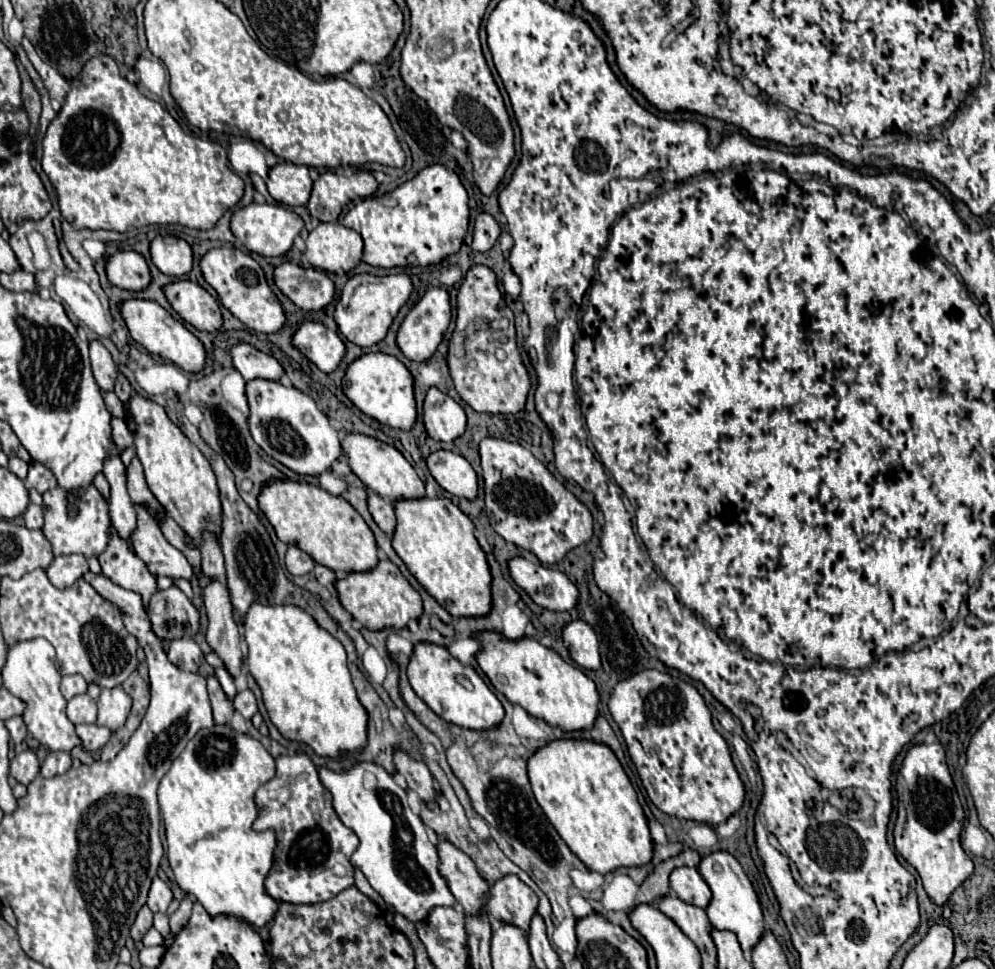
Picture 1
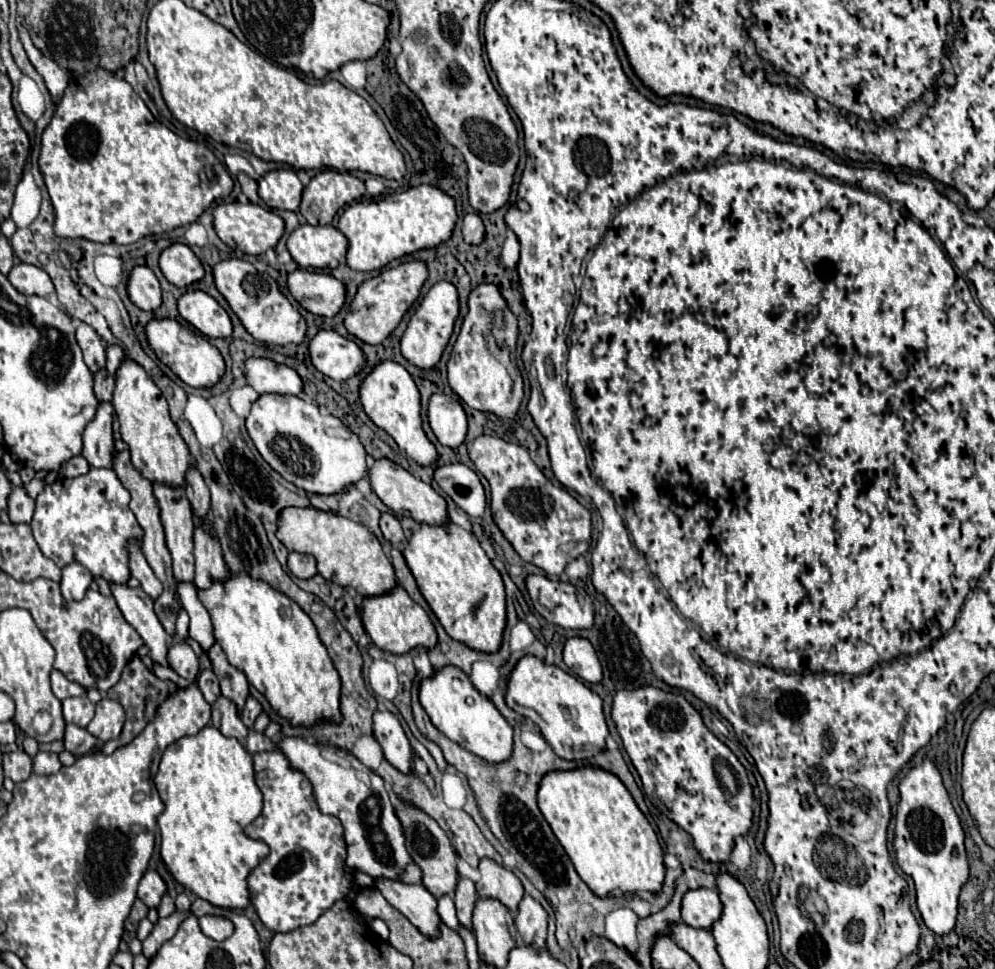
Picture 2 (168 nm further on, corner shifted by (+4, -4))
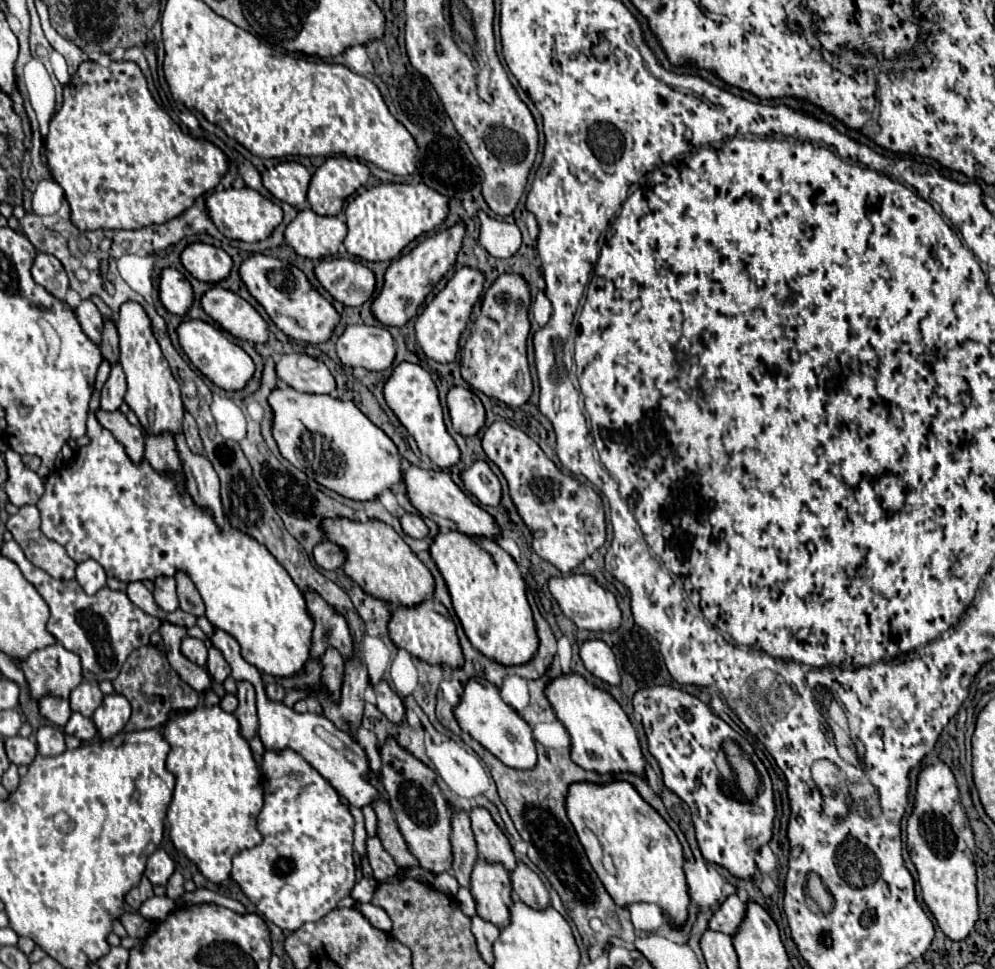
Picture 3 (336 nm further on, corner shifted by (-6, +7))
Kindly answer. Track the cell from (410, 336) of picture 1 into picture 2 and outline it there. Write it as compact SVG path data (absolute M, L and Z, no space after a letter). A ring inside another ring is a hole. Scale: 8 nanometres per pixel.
M452 282L434 284L408 322L408 328L400 340L402 356L418 368L424 368L424 370L434 368L440 362L442 352L444 352L444 348L452 336L458 312L460 312L460 302L458 302L456 286Z

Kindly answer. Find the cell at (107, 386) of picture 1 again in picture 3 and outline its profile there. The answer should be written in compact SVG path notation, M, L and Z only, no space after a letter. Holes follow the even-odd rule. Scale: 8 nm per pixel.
M82 301L74 311L76 311L76 317L78 317L80 325L82 325L82 331L88 335L88 339L92 343L100 345L104 321L102 321L102 315L96 309L96 305L92 301Z

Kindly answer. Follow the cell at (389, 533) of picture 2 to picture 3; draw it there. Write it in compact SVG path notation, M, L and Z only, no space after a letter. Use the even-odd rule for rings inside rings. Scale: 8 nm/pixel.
M406 513L400 517L400 523L402 523L402 529L406 535L410 537L416 537L416 539L422 539L424 535L428 535L428 527L424 525L422 517L420 515L412 515L412 513Z

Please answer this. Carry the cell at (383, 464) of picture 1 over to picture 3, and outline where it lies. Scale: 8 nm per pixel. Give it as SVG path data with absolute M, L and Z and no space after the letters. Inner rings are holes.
M408 465L402 469L402 477L410 503L420 511L420 515L432 519L440 529L444 531L458 529L460 533L466 535L484 535L492 539L498 535L498 527L494 519L476 503L472 503L472 499L464 491L460 491L460 487L450 479L446 471L434 471L434 469L426 471L416 465Z

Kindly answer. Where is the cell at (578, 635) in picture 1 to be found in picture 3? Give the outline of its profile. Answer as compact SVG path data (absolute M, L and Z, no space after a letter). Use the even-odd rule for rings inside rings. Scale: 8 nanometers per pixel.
M586 639L580 645L580 659L584 661L584 667L598 679L610 685L620 683L620 675L616 669L614 653L602 639Z

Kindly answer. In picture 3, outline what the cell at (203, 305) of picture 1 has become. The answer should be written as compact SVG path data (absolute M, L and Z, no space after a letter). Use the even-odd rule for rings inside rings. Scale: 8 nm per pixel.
M214 285L208 291L204 291L204 295L200 297L200 305L230 335L244 341L266 343L266 321L240 295Z

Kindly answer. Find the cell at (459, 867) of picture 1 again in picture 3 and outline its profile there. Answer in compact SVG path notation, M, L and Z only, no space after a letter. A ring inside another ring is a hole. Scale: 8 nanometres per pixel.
M388 739L386 745L380 749L380 757L382 757L380 779L386 787L388 803L396 811L398 829L404 841L408 843L412 853L416 853L420 867L424 867L426 871L434 875L450 871L452 869L452 845L450 845L452 811L436 785L434 771L428 769L422 761L418 761L410 753L404 753L404 749L400 749L400 745L396 745L396 741L392 739Z

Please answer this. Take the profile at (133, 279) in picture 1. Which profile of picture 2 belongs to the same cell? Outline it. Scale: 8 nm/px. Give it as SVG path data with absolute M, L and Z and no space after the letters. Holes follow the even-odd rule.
M136 266L132 270L130 280L128 280L128 294L132 302L146 312L154 312L162 304L160 282L156 274L146 266Z

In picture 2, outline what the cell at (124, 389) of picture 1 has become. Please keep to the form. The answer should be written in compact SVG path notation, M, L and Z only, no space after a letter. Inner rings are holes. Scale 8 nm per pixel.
M108 344L106 346L106 370L110 374L114 374L118 370L118 366L122 364L122 358L124 358L124 352L118 344Z

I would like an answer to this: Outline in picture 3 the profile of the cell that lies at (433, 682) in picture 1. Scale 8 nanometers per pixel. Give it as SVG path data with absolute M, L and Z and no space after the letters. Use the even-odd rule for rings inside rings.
M472 677L464 683L458 705L454 707L454 717L462 731L470 733L482 747L486 747L504 765L514 769L530 769L536 765L536 749L530 725L516 713L508 703L502 701L500 691L484 677Z

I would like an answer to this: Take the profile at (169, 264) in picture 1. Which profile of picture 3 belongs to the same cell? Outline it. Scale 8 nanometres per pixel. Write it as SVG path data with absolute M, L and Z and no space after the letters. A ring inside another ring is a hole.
M190 243L180 255L184 269L204 283L218 283L228 277L232 269L232 259L218 247L208 243Z

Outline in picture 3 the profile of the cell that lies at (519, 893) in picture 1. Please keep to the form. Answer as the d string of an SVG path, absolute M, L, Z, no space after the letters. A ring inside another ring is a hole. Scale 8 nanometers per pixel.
M472 809L470 813L472 831L476 835L478 853L488 863L500 863L510 873L516 869L518 861L512 853L512 847L506 839L506 835L500 831L500 827L492 821L490 813L486 809Z

